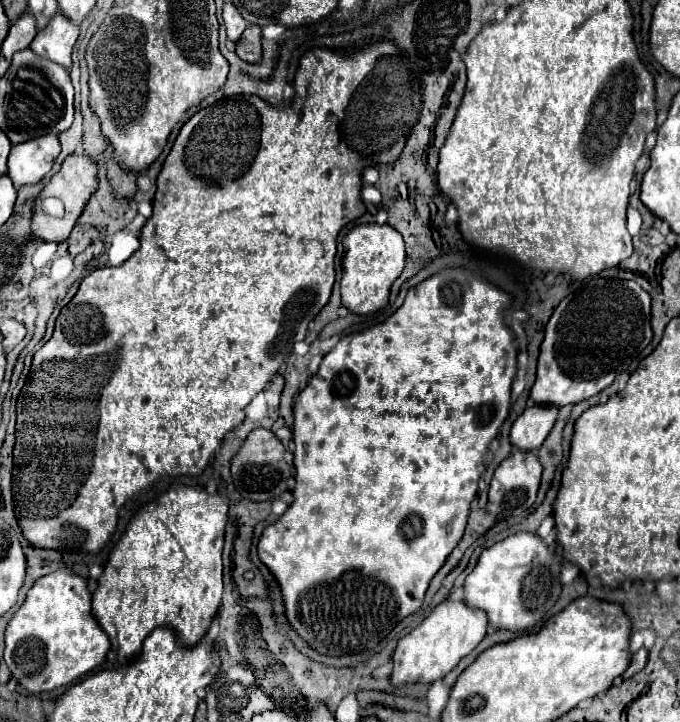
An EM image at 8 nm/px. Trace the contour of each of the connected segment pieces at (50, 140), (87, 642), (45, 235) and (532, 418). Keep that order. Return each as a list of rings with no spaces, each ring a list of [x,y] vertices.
[[[43,135],[27,143],[13,145],[9,153],[9,177],[15,189],[39,183],[53,167],[61,147],[55,135]]]
[[[57,569],[35,581],[25,603],[11,617],[5,629],[5,663],[17,683],[31,693],[69,685],[103,663],[111,643],[101,629],[91,609],[87,581],[71,569]]]
[[[69,155],[63,161],[59,173],[55,173],[51,177],[51,181],[41,191],[41,195],[39,195],[37,203],[35,203],[33,223],[31,223],[31,231],[33,231],[35,237],[39,237],[43,241],[55,241],[55,243],[65,241],[69,237],[69,233],[75,227],[77,219],[81,217],[87,201],[91,199],[91,195],[99,187],[97,171],[99,171],[99,167],[89,155]]]
[[[539,403],[529,405],[513,423],[511,443],[517,449],[531,451],[541,447],[541,443],[551,433],[559,415],[559,407],[541,407]]]

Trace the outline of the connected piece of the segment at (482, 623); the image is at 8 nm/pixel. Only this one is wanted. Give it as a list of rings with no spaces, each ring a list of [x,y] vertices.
[[[445,599],[439,603],[425,621],[415,627],[409,635],[399,639],[395,653],[393,653],[393,673],[391,681],[393,685],[403,683],[433,683],[441,677],[445,677],[465,655],[469,655],[479,641],[487,633],[487,615],[483,611],[475,611],[473,607],[467,607],[465,601],[451,601]]]

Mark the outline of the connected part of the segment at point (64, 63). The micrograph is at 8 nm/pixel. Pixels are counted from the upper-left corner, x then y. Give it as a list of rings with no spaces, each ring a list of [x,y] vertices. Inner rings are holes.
[[[57,13],[49,21],[49,25],[37,33],[37,37],[31,43],[31,51],[71,71],[71,51],[77,37],[79,37],[79,25],[71,23],[67,17]]]

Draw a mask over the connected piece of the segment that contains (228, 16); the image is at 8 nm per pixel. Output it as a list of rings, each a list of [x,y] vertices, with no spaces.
[[[225,3],[223,21],[225,21],[225,27],[227,27],[227,37],[231,41],[237,41],[241,37],[241,33],[245,31],[245,27],[247,27],[247,23],[243,21],[243,17],[239,15],[239,11],[235,9],[233,3]]]

